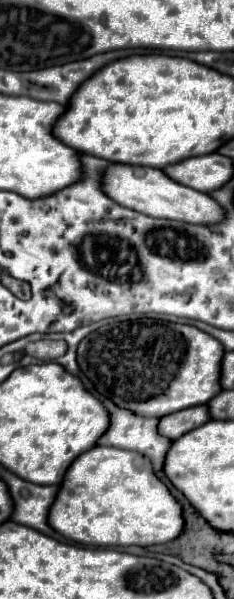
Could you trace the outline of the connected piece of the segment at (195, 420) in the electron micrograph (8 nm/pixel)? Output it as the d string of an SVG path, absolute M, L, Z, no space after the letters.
M194 406L194 408L186 408L186 410L160 418L160 432L166 434L166 438L176 440L176 438L184 436L186 432L190 432L198 426L204 426L210 420L212 418L208 412L208 406Z

